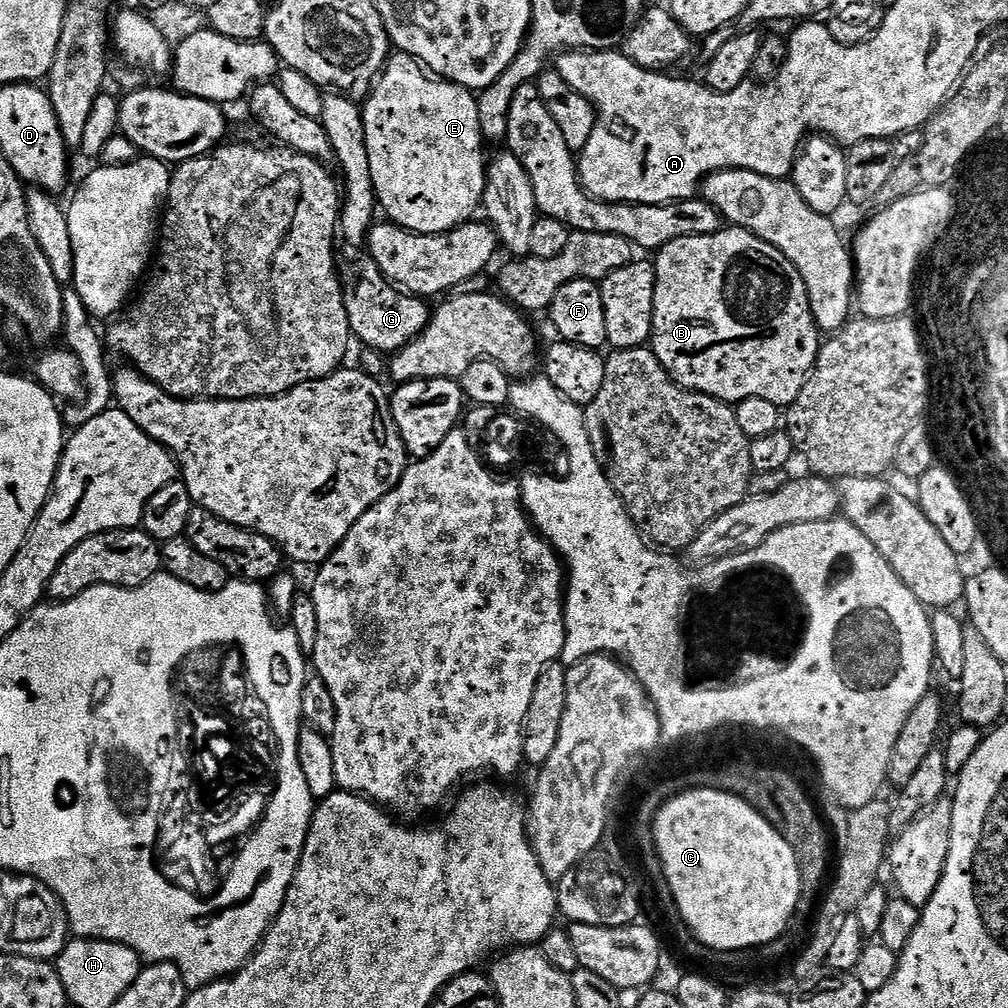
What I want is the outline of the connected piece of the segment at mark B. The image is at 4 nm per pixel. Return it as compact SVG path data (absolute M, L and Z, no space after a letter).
M724 226L714 234L678 238L662 246L655 253L654 263L656 265L656 298L650 347L652 353L658 358L658 362L662 362L664 369L670 373L680 387L713 396L733 406L750 398L762 398L766 402L774 402L781 406L787 406L796 401L798 394L802 394L802 386L808 381L808 375L812 373L812 367L816 365L816 355L820 352L822 333L816 327L816 319L813 318L810 310L806 282L802 282L796 267L777 248L770 246L746 228Z

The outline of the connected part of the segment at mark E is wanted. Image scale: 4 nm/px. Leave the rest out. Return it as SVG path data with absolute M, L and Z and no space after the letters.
M396 54L384 65L384 71L380 73L374 87L369 91L362 104L364 113L364 137L366 138L366 154L370 158L370 174L372 185L376 191L376 199L379 207L388 211L387 219L391 223L407 228L410 232L418 232L421 236L433 236L439 232L448 232L457 228L460 224L467 224L473 219L476 207L481 207L486 191L486 160L484 164L484 147L486 141L480 133L480 106L477 97L469 89L461 84L453 84L450 80L437 78L429 74L424 65L413 56Z

